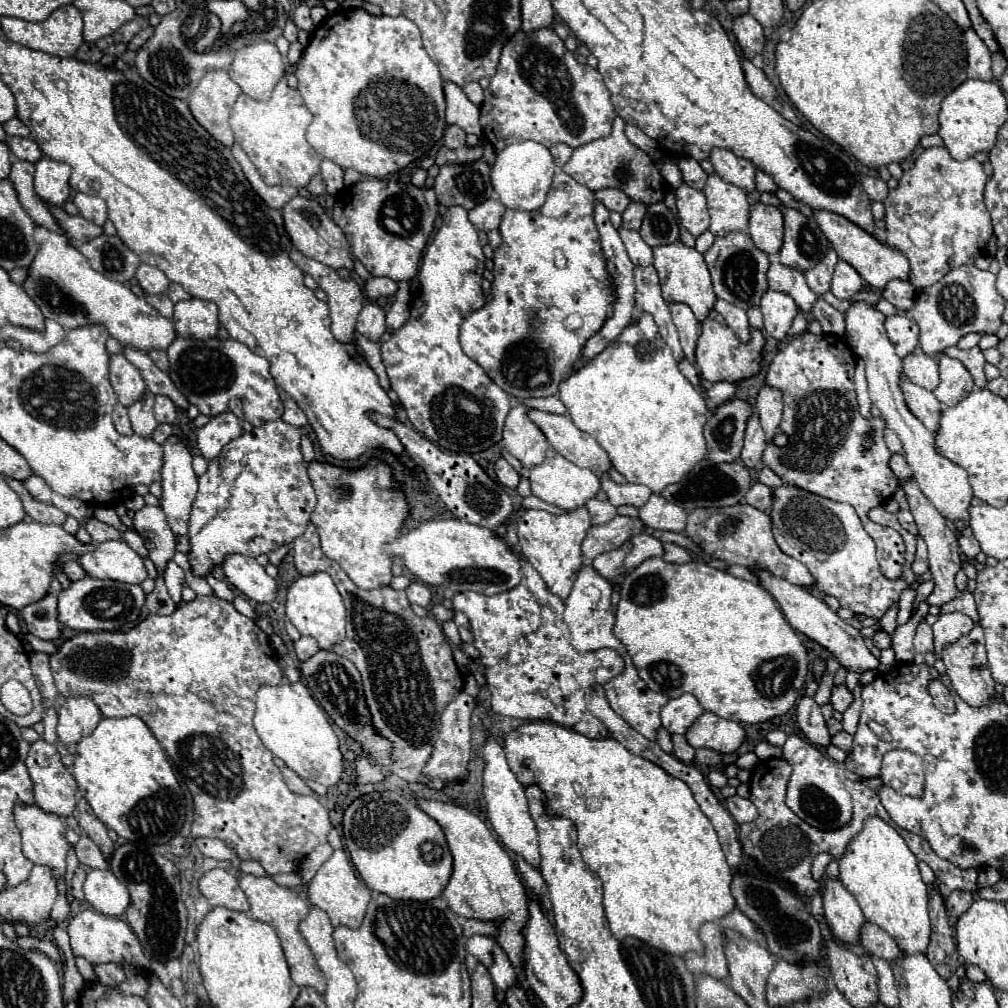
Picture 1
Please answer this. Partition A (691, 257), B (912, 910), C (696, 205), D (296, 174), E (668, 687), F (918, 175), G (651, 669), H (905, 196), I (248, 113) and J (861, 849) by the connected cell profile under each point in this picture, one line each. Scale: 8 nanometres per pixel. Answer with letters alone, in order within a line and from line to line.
A
B J
C
D I
E G
F H

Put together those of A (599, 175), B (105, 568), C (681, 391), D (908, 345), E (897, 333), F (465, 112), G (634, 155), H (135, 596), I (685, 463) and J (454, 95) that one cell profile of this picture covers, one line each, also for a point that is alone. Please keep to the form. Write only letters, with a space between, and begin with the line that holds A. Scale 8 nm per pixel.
A G
B
C I
D E
F J
H

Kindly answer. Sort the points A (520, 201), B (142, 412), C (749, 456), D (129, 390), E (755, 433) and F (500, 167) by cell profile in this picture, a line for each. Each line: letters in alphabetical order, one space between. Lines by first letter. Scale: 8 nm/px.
A F
B
C E
D

